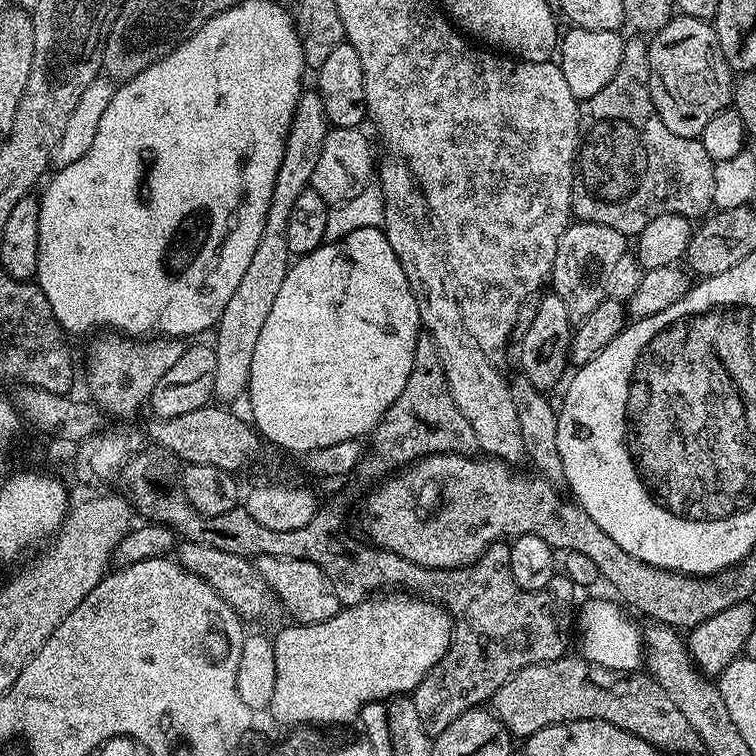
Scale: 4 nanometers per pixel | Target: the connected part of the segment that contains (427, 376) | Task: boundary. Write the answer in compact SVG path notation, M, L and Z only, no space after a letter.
M421 334L418 338L410 378L402 394L398 394L390 410L386 410L386 414L377 422L371 440L373 448L361 460L358 469L359 475L364 475L371 482L387 477L392 474L388 472L395 468L403 469L422 456L433 456L439 452L470 456L477 451L476 435L450 394L444 367L431 336Z

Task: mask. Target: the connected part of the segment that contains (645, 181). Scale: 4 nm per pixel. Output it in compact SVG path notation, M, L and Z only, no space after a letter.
M640 34L633 37L633 40L628 38L624 41L622 62L618 62L614 78L610 78L598 94L580 104L580 146L572 185L572 211L580 220L610 226L628 238L640 233L646 222L654 222L658 214L677 212L689 218L703 217L713 207L716 169L710 154L706 154L706 146L702 146L698 138L687 140L678 134L670 134L670 130L666 130L666 122L658 118L658 110L648 89L649 41Z

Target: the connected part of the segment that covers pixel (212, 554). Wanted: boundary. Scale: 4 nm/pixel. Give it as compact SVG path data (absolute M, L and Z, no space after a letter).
M184 542L179 545L178 559L182 567L198 574L245 621L260 620L271 614L274 593L249 557L226 554L226 550L214 550L214 546Z

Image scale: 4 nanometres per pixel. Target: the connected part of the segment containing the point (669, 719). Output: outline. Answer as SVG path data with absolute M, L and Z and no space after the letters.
M572 655L515 672L492 697L491 711L513 737L527 738L546 726L565 724L567 720L605 720L665 753L701 751L698 734L651 675L608 672Z

